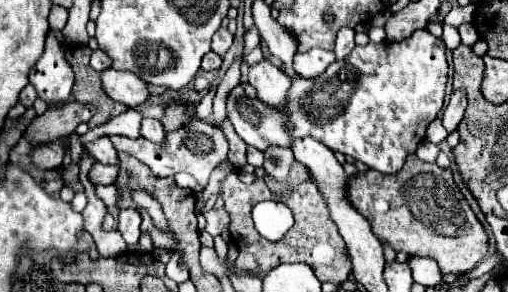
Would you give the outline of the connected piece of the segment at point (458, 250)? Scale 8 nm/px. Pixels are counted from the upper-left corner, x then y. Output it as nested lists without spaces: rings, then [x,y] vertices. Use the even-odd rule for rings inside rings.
[[[409,155],[403,169],[395,175],[385,175],[369,169],[365,173],[349,177],[349,199],[353,199],[353,207],[357,207],[361,215],[365,215],[365,219],[373,227],[373,233],[381,241],[387,241],[395,251],[405,251],[407,255],[433,257],[439,263],[443,275],[461,275],[475,269],[489,249],[489,237],[471,207],[467,205],[465,197],[457,189],[451,171],[441,169],[437,163],[425,163],[417,155]]]

